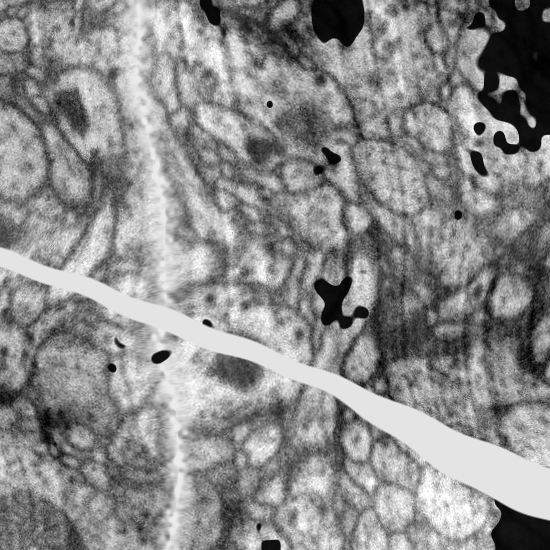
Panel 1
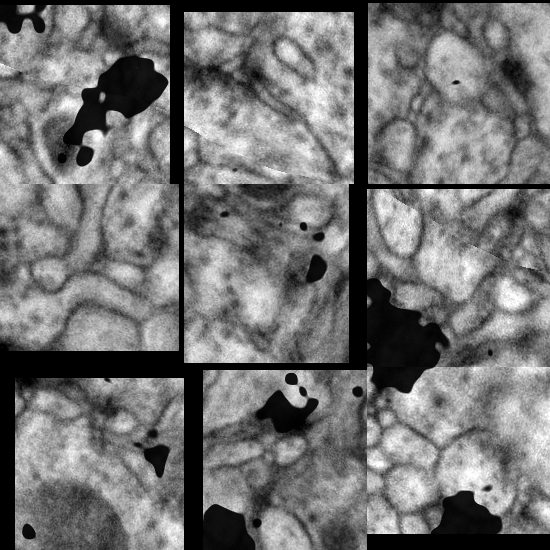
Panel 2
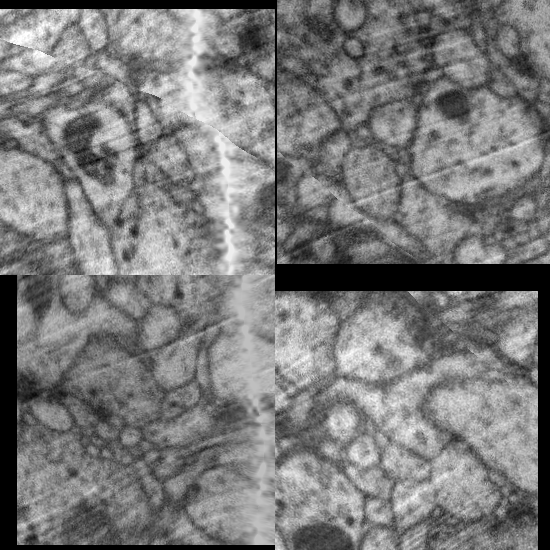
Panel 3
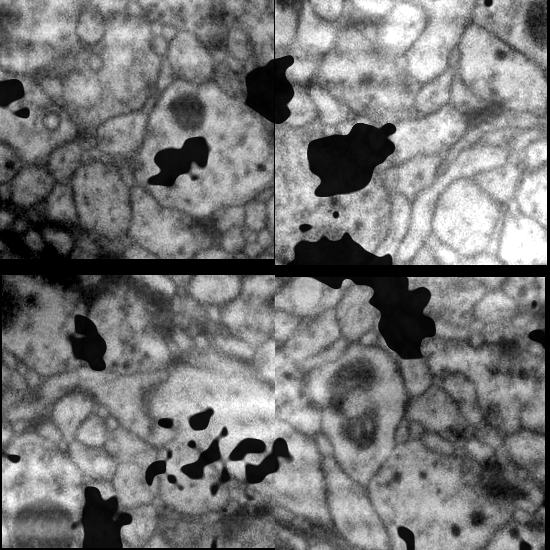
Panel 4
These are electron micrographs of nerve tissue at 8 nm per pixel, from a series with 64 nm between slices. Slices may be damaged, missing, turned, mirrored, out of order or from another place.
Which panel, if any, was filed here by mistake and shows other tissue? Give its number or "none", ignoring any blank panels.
none

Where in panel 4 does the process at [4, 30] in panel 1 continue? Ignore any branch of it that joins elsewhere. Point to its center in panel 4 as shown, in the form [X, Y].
[277, 326]

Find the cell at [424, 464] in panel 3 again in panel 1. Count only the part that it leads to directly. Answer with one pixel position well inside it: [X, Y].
[389, 463]

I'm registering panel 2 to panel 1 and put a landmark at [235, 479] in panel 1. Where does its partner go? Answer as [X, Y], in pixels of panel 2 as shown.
[262, 474]

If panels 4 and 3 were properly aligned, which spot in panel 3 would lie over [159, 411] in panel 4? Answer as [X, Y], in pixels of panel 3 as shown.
[428, 419]

